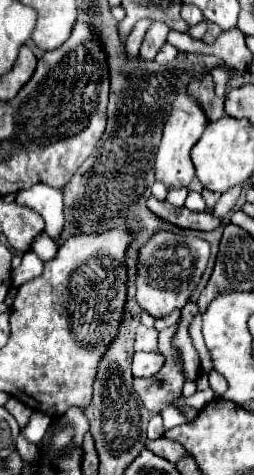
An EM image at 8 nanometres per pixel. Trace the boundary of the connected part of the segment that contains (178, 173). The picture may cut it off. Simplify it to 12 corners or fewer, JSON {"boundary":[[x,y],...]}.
{"boundary":[[187,88],[177,92],[155,156],[169,188],[195,176],[191,148],[207,116]]}

